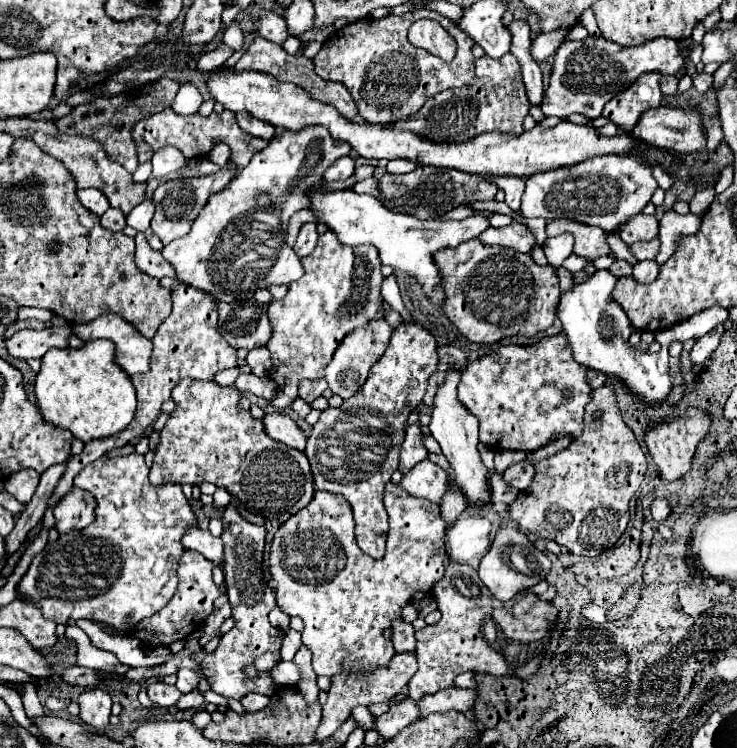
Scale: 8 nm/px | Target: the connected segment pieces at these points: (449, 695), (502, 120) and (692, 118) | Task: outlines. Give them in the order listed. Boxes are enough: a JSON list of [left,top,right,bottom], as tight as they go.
[[417,689,475,717],[395,53,529,143],[633,107,705,153]]

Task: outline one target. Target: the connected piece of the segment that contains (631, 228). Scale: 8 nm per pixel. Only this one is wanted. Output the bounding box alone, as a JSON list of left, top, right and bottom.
[619,213,659,245]

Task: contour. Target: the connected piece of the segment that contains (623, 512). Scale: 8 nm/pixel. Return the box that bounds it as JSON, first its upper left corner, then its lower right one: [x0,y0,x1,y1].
[509,385,647,557]

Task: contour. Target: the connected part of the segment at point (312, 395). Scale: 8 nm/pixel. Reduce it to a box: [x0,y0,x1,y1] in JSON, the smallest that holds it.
[299,379,327,403]

